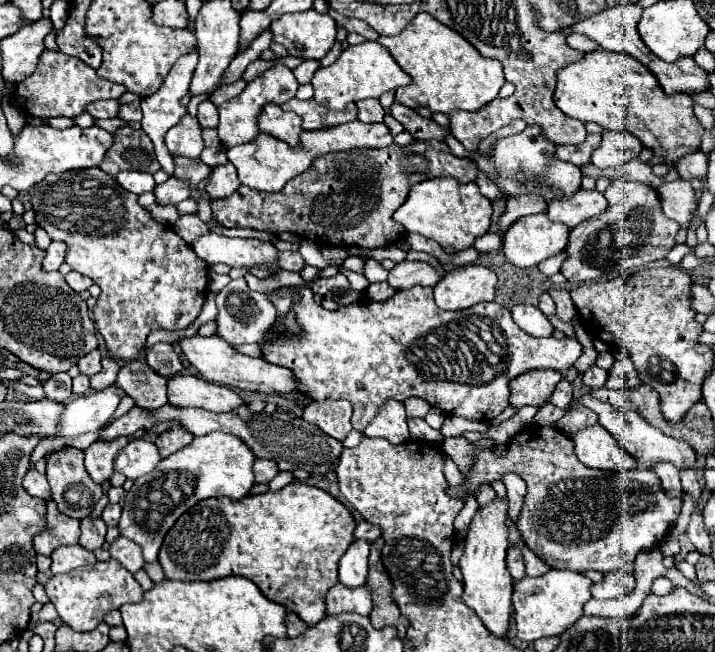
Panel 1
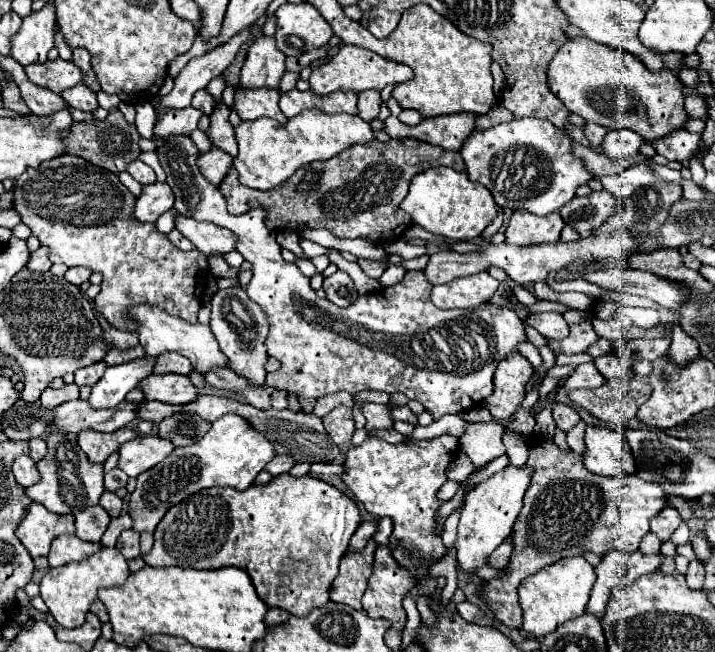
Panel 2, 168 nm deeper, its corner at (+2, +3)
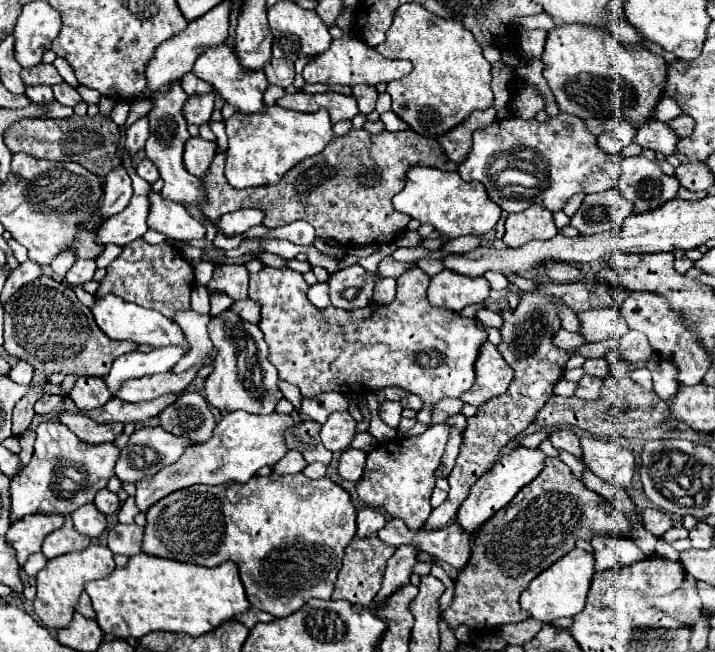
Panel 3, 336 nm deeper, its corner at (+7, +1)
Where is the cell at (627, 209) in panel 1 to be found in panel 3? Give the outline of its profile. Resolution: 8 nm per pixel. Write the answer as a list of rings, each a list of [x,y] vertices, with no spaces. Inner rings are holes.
[[[642,155],[622,161],[622,173],[616,183],[620,193],[634,203],[634,213],[658,209],[662,203],[674,199],[680,189],[676,177],[662,173],[658,163]]]

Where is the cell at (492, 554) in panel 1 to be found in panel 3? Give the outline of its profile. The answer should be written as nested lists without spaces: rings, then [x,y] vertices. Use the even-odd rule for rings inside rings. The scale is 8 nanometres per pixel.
[[[516,447],[512,449],[510,453],[502,455],[494,467],[484,473],[470,489],[470,495],[462,501],[458,513],[456,513],[456,523],[470,535],[470,537],[476,537],[476,533],[482,529],[482,525],[496,513],[500,511],[502,507],[506,507],[514,495],[524,487],[528,485],[544,467],[544,453],[540,449],[526,449],[526,447]]]

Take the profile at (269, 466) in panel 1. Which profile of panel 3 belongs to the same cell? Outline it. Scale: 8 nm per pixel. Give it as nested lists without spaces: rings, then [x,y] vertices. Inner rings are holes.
[[[288,451],[288,455],[284,455],[284,457],[278,461],[278,465],[272,467],[272,471],[274,471],[274,473],[280,473],[280,475],[286,475],[286,473],[294,475],[294,473],[300,473],[304,467],[306,467],[304,457],[302,457],[298,451]]]

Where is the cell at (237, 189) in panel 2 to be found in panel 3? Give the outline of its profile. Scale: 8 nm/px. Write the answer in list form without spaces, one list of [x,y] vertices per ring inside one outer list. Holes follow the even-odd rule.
[[[354,129],[344,137],[334,137],[328,147],[298,163],[292,167],[278,185],[268,187],[268,197],[266,197],[266,187],[250,187],[250,189],[232,189],[230,183],[224,177],[224,161],[226,161],[226,151],[218,153],[210,165],[208,175],[202,179],[208,195],[208,205],[202,209],[208,219],[218,219],[224,213],[232,213],[244,207],[256,207],[262,209],[264,221],[262,225],[266,227],[280,227],[288,225],[296,219],[308,221],[316,229],[316,237],[332,237],[338,241],[342,247],[356,247],[356,245],[384,245],[396,241],[404,231],[410,221],[408,215],[398,213],[392,207],[392,197],[404,189],[406,183],[406,173],[414,165],[426,165],[426,167],[436,167],[442,171],[456,171],[458,165],[454,165],[442,151],[442,147],[436,143],[436,139],[418,135],[412,129],[400,131],[400,133],[390,133],[384,131],[380,135],[372,135],[364,129]]]

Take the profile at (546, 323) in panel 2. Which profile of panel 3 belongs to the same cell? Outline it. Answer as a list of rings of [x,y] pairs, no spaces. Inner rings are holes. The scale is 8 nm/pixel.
[[[560,327],[560,329],[558,329],[558,333],[554,335],[552,343],[554,343],[556,347],[564,349],[564,351],[574,351],[576,347],[584,345],[584,339],[582,339],[578,333],[570,333],[570,331],[566,331],[566,329],[562,329],[562,327]]]

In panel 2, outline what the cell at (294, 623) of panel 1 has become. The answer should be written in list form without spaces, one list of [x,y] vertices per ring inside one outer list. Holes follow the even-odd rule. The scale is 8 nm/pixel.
[[[269,607],[269,609],[267,609],[267,615],[265,615],[265,625],[267,625],[267,627],[271,627],[271,625],[281,625],[281,623],[287,621],[287,619],[289,619],[289,613],[287,613],[287,611]]]

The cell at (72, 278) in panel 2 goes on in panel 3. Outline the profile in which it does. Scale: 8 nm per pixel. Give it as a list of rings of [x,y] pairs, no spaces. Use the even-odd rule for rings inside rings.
[[[76,261],[74,267],[70,267],[70,271],[66,273],[66,281],[68,285],[82,285],[92,279],[94,271],[96,271],[94,261]]]

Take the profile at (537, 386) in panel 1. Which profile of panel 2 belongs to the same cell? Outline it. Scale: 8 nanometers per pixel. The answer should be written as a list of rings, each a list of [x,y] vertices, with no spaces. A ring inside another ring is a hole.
[[[511,353],[503,361],[499,361],[493,375],[493,393],[487,399],[483,399],[483,407],[499,423],[509,419],[515,413],[515,409],[521,405],[531,371],[535,369],[519,353]]]

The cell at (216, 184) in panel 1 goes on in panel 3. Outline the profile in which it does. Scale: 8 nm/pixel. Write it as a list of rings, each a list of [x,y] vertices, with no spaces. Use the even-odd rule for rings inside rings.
[[[190,137],[184,151],[184,167],[188,173],[196,177],[204,177],[208,173],[208,167],[216,155],[216,143],[206,141],[202,137]]]

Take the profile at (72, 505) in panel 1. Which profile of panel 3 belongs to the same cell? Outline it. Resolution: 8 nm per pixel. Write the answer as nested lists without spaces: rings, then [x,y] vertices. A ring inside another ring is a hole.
[[[44,421],[36,427],[36,445],[30,463],[12,479],[10,497],[12,521],[30,513],[62,513],[68,515],[74,509],[94,501],[94,495],[106,487],[114,475],[118,449],[112,443],[88,445],[76,439],[76,435],[60,421]]]

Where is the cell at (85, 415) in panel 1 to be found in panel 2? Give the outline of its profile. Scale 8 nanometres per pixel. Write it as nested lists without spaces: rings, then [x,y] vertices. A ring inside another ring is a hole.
[[[145,355],[141,359],[133,359],[129,363],[107,367],[105,375],[97,381],[97,385],[91,389],[89,403],[95,409],[109,409],[113,405],[119,405],[125,395],[145,377],[153,373],[155,357]]]

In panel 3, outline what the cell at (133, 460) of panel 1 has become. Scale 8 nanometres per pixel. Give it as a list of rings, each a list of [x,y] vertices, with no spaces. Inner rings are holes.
[[[142,427],[142,429],[136,429],[130,435],[130,441],[126,443],[126,447],[120,451],[120,457],[118,457],[118,463],[116,463],[116,475],[124,483],[138,483],[146,475],[154,475],[162,467],[172,465],[184,453],[184,449],[188,445],[192,445],[188,439],[176,437],[176,435],[168,433],[168,431],[164,431],[162,427]]]

